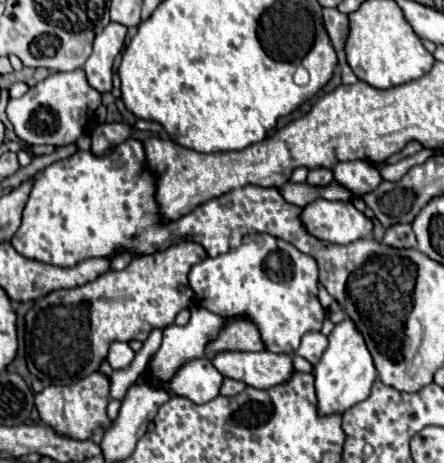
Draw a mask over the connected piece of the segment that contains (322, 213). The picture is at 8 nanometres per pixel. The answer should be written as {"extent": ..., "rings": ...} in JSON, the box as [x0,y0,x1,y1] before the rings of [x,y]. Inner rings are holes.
{"extent":[301,198,373,244],"rings":[[[317,198],[301,210],[305,230],[321,242],[349,244],[369,238],[373,232],[371,220],[365,218],[351,202],[331,202]]]}

